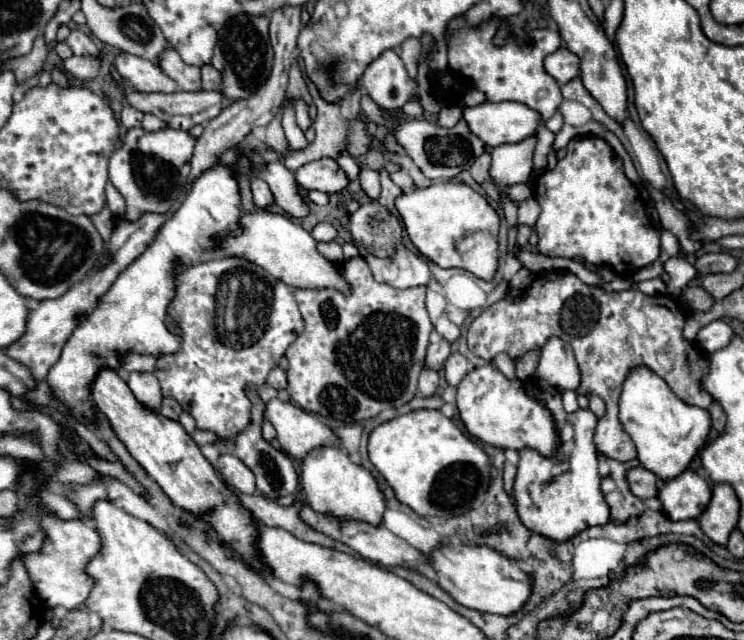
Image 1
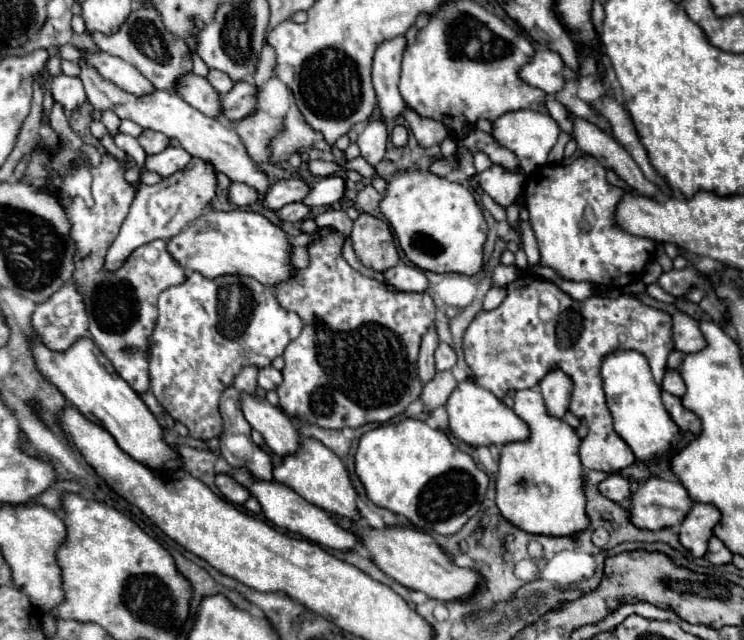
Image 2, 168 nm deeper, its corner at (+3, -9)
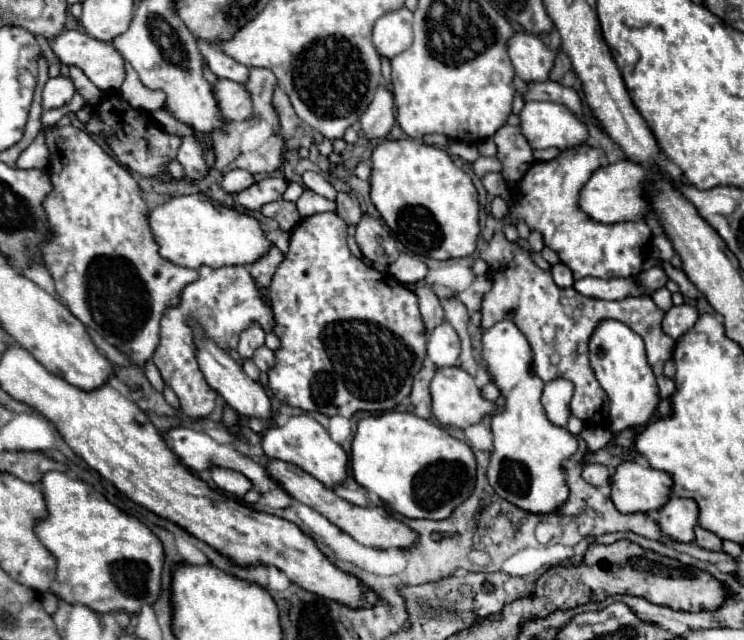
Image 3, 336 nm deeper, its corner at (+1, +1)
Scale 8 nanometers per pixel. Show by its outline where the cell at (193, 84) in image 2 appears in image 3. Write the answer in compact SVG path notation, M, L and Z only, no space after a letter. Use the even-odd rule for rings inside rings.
M219 78L213 84L213 94L217 98L217 106L219 106L219 112L223 114L223 118L227 118L227 120L247 120L247 118L253 116L251 98L241 84Z

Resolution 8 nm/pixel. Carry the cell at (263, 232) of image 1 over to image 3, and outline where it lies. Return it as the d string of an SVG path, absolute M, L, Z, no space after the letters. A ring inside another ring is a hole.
M203 194L173 196L161 206L155 206L151 210L149 226L159 244L161 256L185 268L199 268L203 264L209 268L245 266L257 262L273 246L257 218L227 208Z

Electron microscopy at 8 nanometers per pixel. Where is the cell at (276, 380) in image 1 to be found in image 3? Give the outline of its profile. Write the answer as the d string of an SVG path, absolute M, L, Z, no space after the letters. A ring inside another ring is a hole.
M261 346L261 348L253 354L253 362L255 362L255 366L257 366L261 372L269 372L269 370L273 368L275 354L273 354L267 346Z

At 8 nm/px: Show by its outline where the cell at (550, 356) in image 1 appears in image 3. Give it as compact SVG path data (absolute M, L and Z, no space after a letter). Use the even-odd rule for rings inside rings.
M555 378L553 382L545 384L541 402L553 424L557 424L557 426L567 424L567 418L571 414L571 410L569 410L571 396L573 396L573 382L565 380L565 378Z

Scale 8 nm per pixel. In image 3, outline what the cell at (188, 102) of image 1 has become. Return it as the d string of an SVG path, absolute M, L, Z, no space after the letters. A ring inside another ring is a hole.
M251 68L249 70L249 82L245 82L245 90L249 90L251 98L253 98L253 110L257 110L257 114L261 118L265 118L275 130L279 128L277 116L273 112L271 106L271 96L273 96L273 88L277 84L277 78L271 70L265 68Z

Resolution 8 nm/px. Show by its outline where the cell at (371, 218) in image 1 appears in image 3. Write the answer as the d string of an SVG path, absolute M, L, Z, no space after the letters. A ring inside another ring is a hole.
M363 214L361 222L357 224L355 240L357 240L363 256L373 260L373 264L377 264L381 268L393 264L399 256L397 244L393 240L393 236L389 234L389 230L381 224L381 220L377 220L369 214Z

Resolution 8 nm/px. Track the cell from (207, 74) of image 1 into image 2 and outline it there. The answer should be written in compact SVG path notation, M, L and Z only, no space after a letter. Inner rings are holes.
M211 70L209 72L209 76L207 76L207 80L213 84L213 88L217 90L217 92L221 92L221 94L227 94L231 88L233 88L233 80L225 74L225 72L221 72L221 70Z

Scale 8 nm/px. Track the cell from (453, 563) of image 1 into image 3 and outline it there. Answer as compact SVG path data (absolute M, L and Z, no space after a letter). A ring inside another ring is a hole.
M271 460L269 462L269 474L273 476L273 480L277 480L291 498L295 498L301 504L311 506L313 510L321 512L327 520L331 520L335 526L339 526L343 532L347 532L353 540L357 540L363 546L369 548L377 548L377 550L389 550L389 548L409 548L413 546L413 542L417 542L417 532L413 528L409 528L407 524L403 524L401 520L393 518L385 508L377 508L377 506L353 506L349 502L345 502L343 498L339 498L333 490L325 488L319 480L315 480L313 476L309 476L307 472L299 470L293 464L281 462L281 460Z

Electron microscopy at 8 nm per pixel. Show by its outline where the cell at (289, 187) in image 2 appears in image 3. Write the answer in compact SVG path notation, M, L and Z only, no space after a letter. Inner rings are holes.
M277 174L277 176L265 178L265 180L253 184L247 190L241 190L237 194L237 202L247 210L259 210L263 204L279 200L283 196L283 192L287 190L287 186L289 186L289 180L285 180L283 176Z

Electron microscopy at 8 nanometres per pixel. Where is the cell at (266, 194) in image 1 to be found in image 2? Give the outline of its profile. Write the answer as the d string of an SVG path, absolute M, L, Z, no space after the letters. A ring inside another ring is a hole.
M231 182L229 192L227 192L227 200L235 206L249 206L249 204L257 202L259 196L257 196L255 188L251 188L247 184L241 184L241 182Z

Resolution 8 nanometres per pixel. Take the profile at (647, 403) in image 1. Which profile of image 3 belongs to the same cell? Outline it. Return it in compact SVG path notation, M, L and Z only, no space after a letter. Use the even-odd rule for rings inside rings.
M603 320L591 336L589 352L591 352L591 368L601 388L609 396L611 432L623 432L625 428L645 426L653 418L653 412L657 410L661 398L655 374L647 362L643 338L619 320Z

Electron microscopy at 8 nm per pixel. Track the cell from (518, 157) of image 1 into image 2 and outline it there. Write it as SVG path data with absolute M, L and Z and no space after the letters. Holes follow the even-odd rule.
M487 168L479 172L479 186L503 208L515 202L515 198L523 192L525 176L511 176L511 172L503 172L503 168Z

